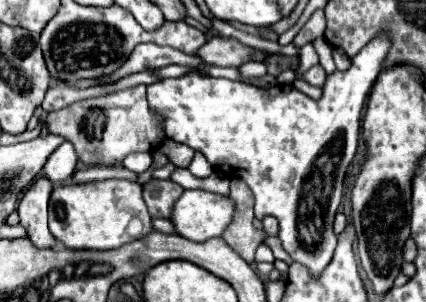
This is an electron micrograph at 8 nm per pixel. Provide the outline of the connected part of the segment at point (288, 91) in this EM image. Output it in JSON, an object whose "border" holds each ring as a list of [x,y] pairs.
{"border":[[[380,36],[380,38],[374,38],[370,44],[366,44],[362,48],[362,52],[358,56],[352,58],[352,64],[348,70],[340,72],[336,70],[334,74],[328,76],[326,84],[324,84],[324,94],[320,100],[312,100],[308,98],[306,94],[298,92],[294,86],[272,86],[270,90],[262,90],[262,88],[256,88],[256,86],[248,86],[248,84],[242,84],[242,82],[232,82],[232,80],[226,80],[226,78],[212,78],[212,76],[200,76],[200,74],[188,74],[188,76],[182,76],[182,78],[166,78],[166,80],[160,80],[152,86],[148,86],[148,106],[154,114],[158,114],[162,118],[162,130],[166,134],[166,138],[178,142],[178,144],[186,144],[190,146],[192,150],[196,152],[202,152],[206,156],[206,160],[220,172],[228,174],[230,176],[230,168],[234,170],[234,176],[242,178],[254,195],[254,215],[257,219],[262,219],[266,214],[278,218],[278,224],[280,224],[280,232],[278,232],[278,238],[282,242],[282,248],[292,256],[294,262],[306,266],[310,270],[310,276],[312,278],[318,278],[320,272],[330,264],[332,260],[332,254],[334,254],[334,248],[336,248],[336,234],[332,230],[332,224],[334,224],[334,216],[338,212],[338,206],[342,202],[342,182],[344,182],[344,174],[346,174],[346,168],[348,164],[352,162],[354,154],[356,154],[356,146],[358,146],[358,140],[360,140],[360,120],[362,120],[362,108],[364,108],[364,100],[376,80],[376,76],[380,74],[380,66],[384,62],[384,56],[388,54],[388,36]]]}

